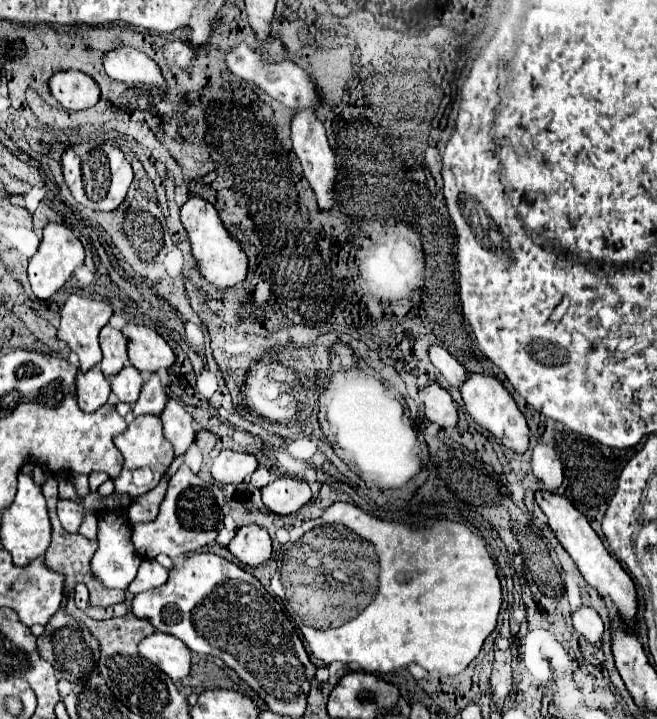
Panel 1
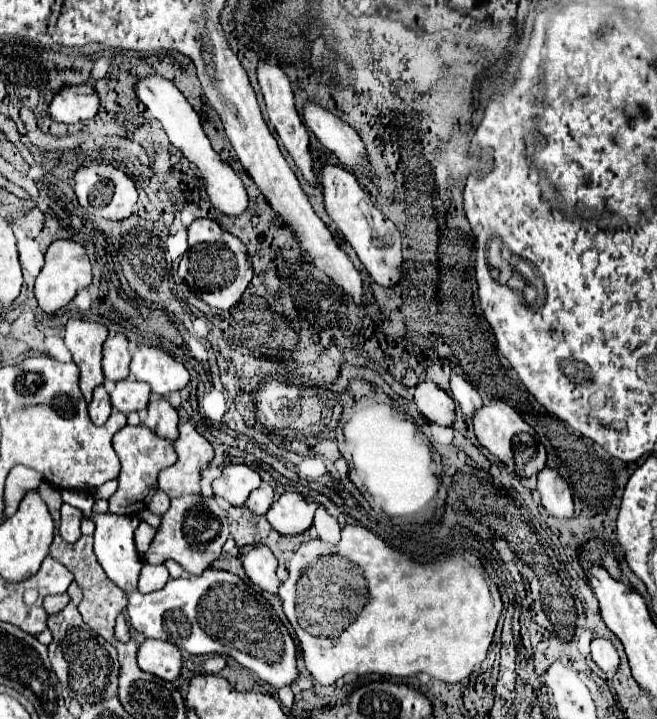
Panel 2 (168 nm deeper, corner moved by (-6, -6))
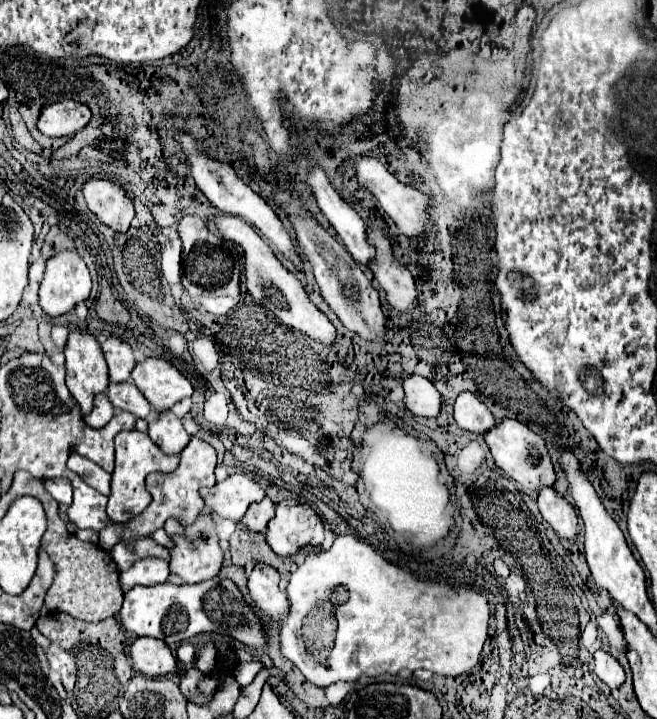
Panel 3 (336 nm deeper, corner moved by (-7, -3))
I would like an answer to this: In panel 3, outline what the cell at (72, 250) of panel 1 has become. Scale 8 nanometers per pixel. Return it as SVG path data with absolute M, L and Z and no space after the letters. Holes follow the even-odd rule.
M60 251L48 259L44 279L40 283L40 307L48 317L68 313L90 295L90 273L76 251Z

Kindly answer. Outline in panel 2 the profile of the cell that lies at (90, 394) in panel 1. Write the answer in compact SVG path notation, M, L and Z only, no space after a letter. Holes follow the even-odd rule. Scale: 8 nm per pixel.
M97 386L93 390L93 400L89 402L89 416L91 416L91 420L97 426L101 426L101 424L105 424L105 420L109 418L109 414L111 414L109 394L107 394L107 390L103 386Z

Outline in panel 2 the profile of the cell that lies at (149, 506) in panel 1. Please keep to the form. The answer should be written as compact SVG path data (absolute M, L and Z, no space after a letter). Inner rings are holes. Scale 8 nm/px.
M141 520L139 528L135 530L135 546L137 546L137 552L139 552L141 556L143 556L145 550L149 548L149 544L151 544L155 532L157 532L157 530L155 530L153 526L149 526L145 520Z

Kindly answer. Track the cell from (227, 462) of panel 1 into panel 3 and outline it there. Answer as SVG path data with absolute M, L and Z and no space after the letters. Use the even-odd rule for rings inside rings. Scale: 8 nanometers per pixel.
M236 473L210 489L200 489L206 509L222 519L240 521L250 503L264 499L264 489L256 481L252 485L246 479L250 477L244 473Z

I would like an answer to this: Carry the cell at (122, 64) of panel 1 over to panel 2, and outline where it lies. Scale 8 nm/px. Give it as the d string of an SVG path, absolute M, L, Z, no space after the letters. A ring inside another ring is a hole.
M151 74L151 76L145 76L145 78L135 82L135 94L149 108L153 118L157 118L163 124L171 144L177 146L185 154L185 158L199 168L201 178L205 180L209 200L213 202L213 206L227 216L239 216L247 208L245 188L243 188L239 176L231 170L231 166L223 164L221 158L213 152L213 148L209 144L209 138L201 130L199 114L187 102L187 98L181 94L181 90L171 80L159 76L159 74Z

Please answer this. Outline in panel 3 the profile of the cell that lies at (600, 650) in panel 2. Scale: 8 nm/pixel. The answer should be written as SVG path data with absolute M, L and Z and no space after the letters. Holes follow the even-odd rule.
M604 649L594 653L594 673L610 689L618 689L624 683L624 669L622 669L622 665Z

